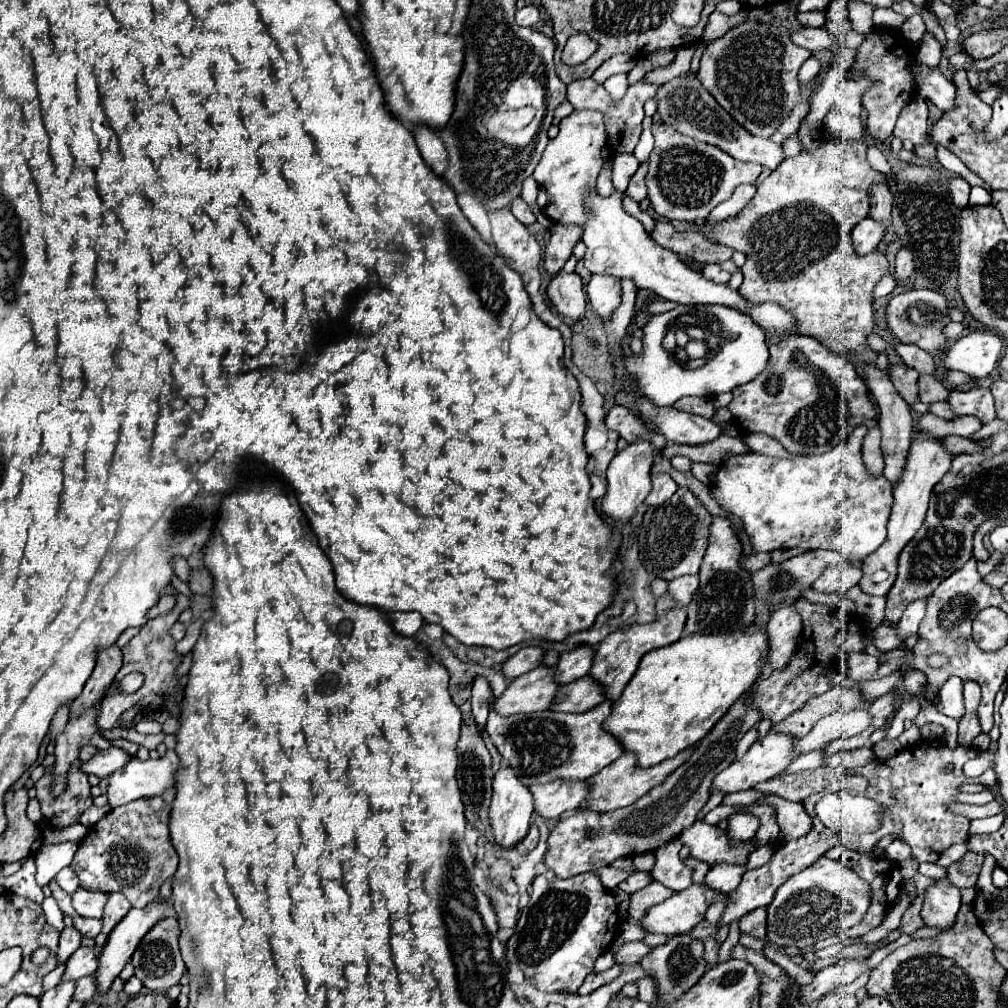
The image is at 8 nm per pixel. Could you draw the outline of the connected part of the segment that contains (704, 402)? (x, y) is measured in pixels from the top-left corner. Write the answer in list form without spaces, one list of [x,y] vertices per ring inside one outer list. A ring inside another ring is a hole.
[[[681,398],[679,402],[673,404],[673,408],[675,408],[675,410],[689,412],[689,414],[703,416],[703,418],[711,418],[711,416],[715,414],[713,402],[707,400],[707,398]]]

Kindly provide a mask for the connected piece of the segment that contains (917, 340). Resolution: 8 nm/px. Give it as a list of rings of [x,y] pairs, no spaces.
[[[907,290],[907,292],[899,292],[895,294],[889,302],[887,302],[887,310],[885,310],[885,320],[889,330],[903,342],[903,344],[917,344],[919,348],[923,348],[925,352],[929,352],[931,356],[939,356],[945,346],[949,344],[949,340],[943,336],[943,326],[949,324],[951,320],[947,318],[947,298],[933,292],[933,290]]]

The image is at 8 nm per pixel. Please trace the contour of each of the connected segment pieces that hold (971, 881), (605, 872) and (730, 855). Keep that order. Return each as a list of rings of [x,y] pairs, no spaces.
[[[967,852],[961,860],[953,862],[947,868],[947,878],[957,888],[973,888],[977,882],[977,876],[981,872],[981,866],[983,866],[983,856]]]
[[[607,866],[607,868],[600,868],[597,874],[601,876],[603,886],[605,886],[605,888],[609,888],[609,890],[613,890],[613,888],[617,888],[617,884],[620,884],[623,880],[627,879],[628,876],[636,871],[636,868],[634,868],[632,871],[625,871]]]
[[[697,820],[693,826],[683,830],[679,834],[679,842],[683,846],[689,846],[689,854],[693,858],[701,858],[701,862],[705,862],[709,868],[717,864],[745,866],[749,854],[759,848],[757,838],[743,840],[731,846],[725,830],[719,830],[717,826],[711,826],[701,820]]]

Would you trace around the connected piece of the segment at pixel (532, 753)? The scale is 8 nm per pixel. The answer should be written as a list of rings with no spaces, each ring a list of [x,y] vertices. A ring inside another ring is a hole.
[[[609,700],[583,714],[545,710],[517,716],[499,716],[491,708],[485,730],[503,758],[503,764],[511,766],[525,786],[553,782],[555,778],[587,780],[623,754],[623,746],[601,728],[601,722],[609,716],[609,712]]]

